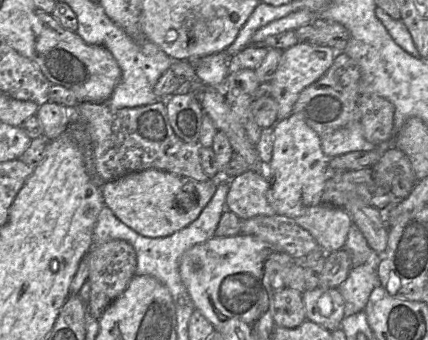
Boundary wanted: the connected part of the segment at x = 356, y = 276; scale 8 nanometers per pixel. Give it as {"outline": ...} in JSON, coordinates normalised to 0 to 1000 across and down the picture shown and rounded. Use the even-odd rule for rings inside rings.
{"outline":[[[876,741],[857,768],[820,791],[808,824],[787,847],[806,888],[806,932],[848,915],[871,850],[888,835],[883,782],[890,756]]]}

